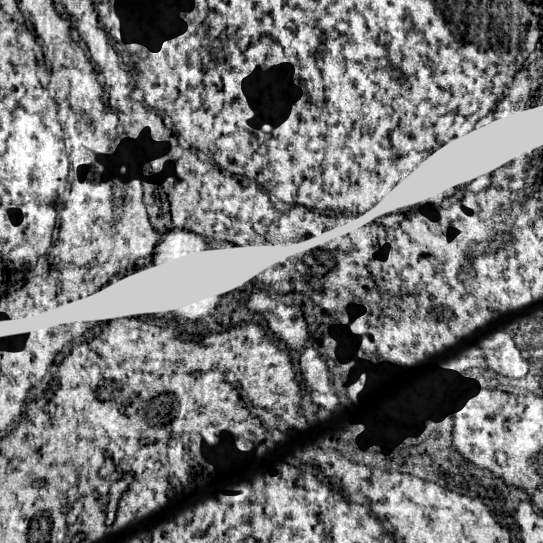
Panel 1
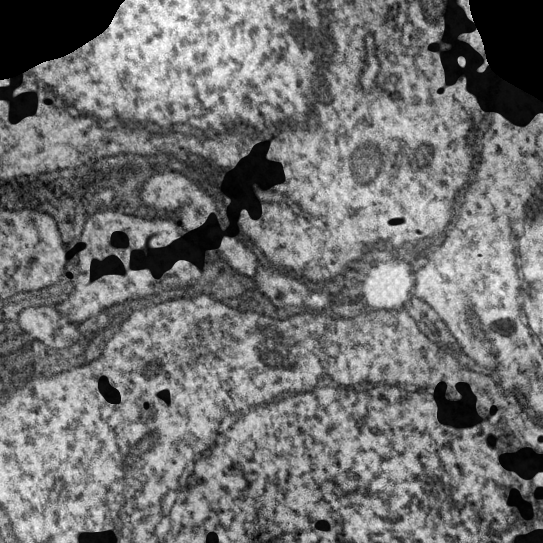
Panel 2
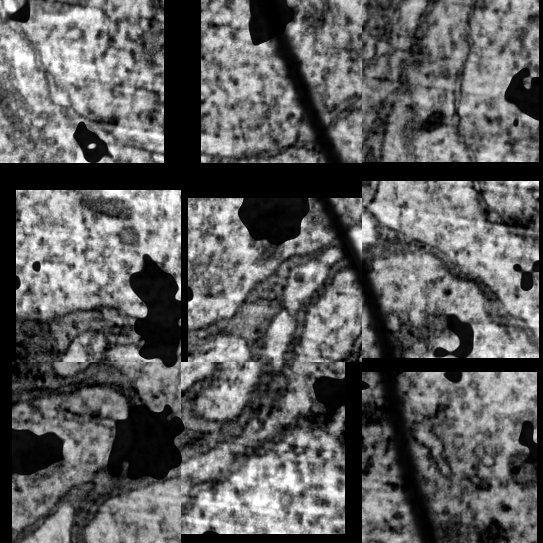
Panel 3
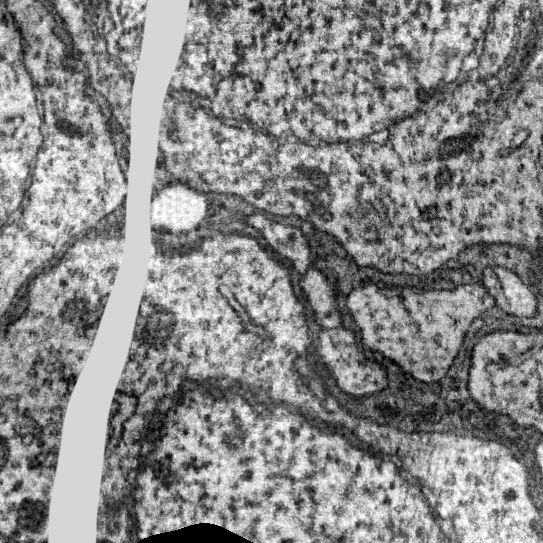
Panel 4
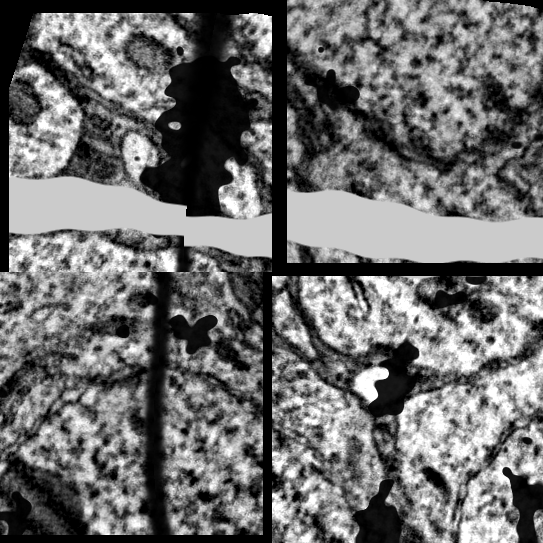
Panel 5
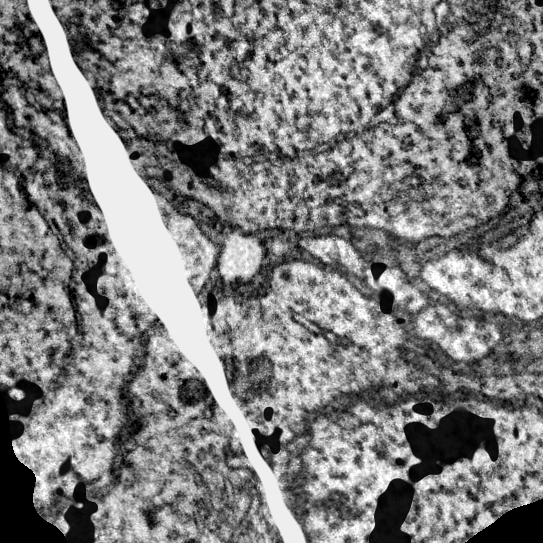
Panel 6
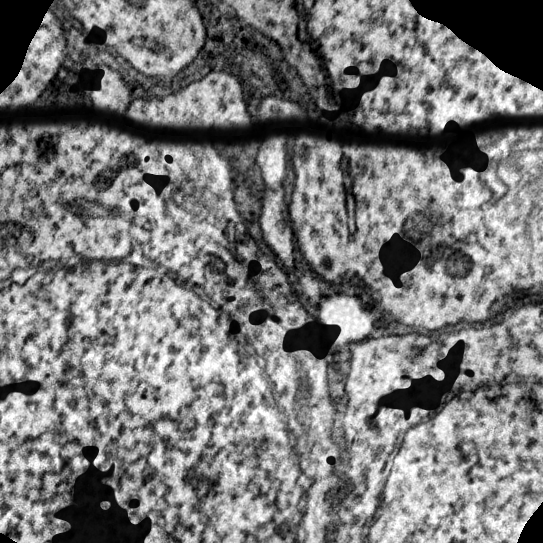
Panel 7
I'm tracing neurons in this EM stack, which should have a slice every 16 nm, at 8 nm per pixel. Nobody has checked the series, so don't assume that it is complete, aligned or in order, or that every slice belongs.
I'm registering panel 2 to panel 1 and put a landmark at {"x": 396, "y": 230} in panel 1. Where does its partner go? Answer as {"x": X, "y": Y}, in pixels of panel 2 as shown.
{"x": 220, "y": 416}

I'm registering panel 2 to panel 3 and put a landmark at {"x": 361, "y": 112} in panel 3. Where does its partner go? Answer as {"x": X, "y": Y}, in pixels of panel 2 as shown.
{"x": 427, "y": 381}

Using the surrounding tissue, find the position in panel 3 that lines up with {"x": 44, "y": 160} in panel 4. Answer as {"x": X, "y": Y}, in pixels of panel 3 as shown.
{"x": 458, "y": 151}

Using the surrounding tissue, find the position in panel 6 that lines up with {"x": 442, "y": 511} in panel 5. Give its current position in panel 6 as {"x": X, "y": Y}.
{"x": 66, "y": 220}

